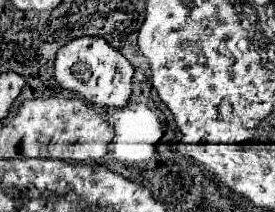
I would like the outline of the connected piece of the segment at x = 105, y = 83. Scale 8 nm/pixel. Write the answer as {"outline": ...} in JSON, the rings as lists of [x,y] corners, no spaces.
{"outline":[[[81,36],[71,42],[67,42],[55,58],[55,72],[57,72],[57,82],[61,88],[71,90],[81,94],[87,102],[91,104],[101,104],[101,106],[113,106],[113,108],[123,108],[133,92],[133,74],[135,68],[131,62],[111,48],[103,38],[95,36]]]}

